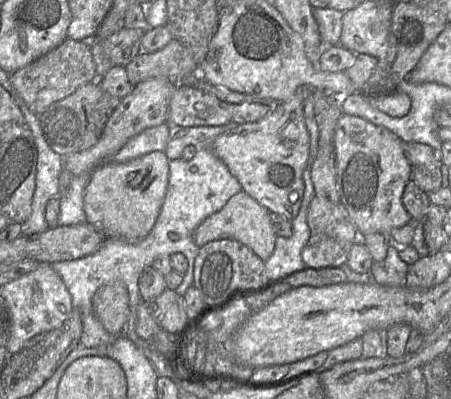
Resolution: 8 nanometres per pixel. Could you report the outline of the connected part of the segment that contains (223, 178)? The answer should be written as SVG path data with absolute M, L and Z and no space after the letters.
M177 125L176 132L181 133L180 143L196 148L195 156L185 161L182 158L169 161L168 185L159 216L149 232L140 242L131 244L120 239L106 239L99 255L109 257L103 264L113 267L113 273L107 277L109 282L124 282L130 297L135 298L135 286L139 288L139 278L144 269L152 266L154 260L173 253L183 254L188 262L182 282L175 289L178 296L183 296L193 283L194 261L199 252L192 238L194 230L209 216L220 211L228 200L242 191L238 180L230 173L226 165L213 153L211 145L220 135L236 125L183 127Z

